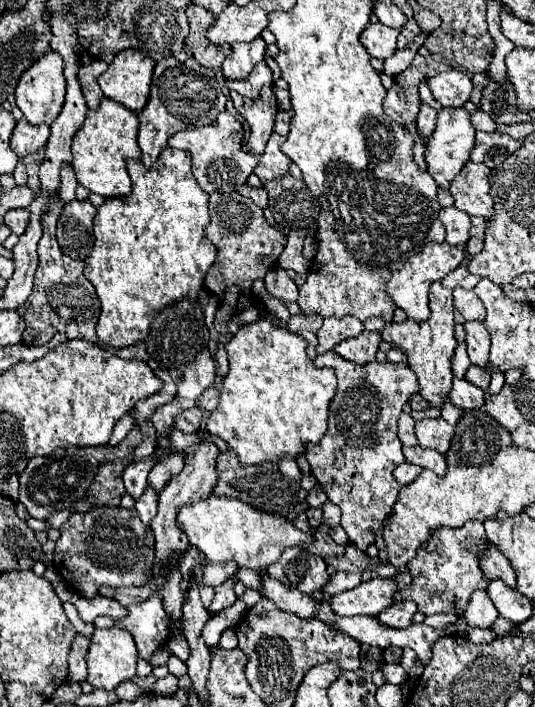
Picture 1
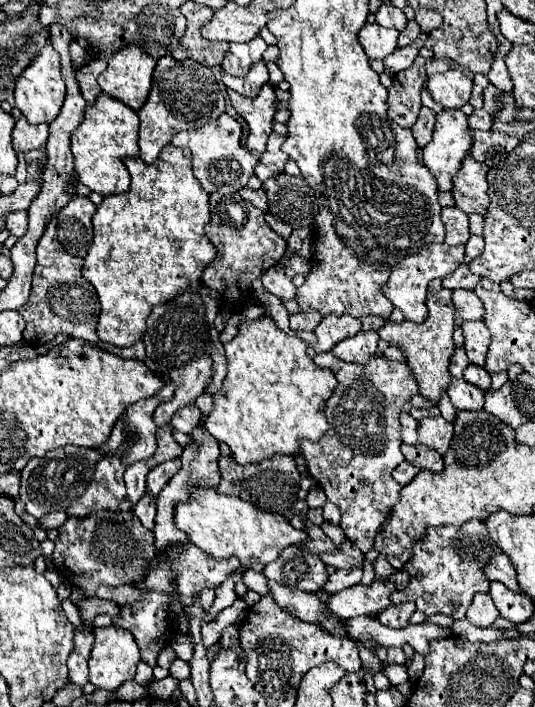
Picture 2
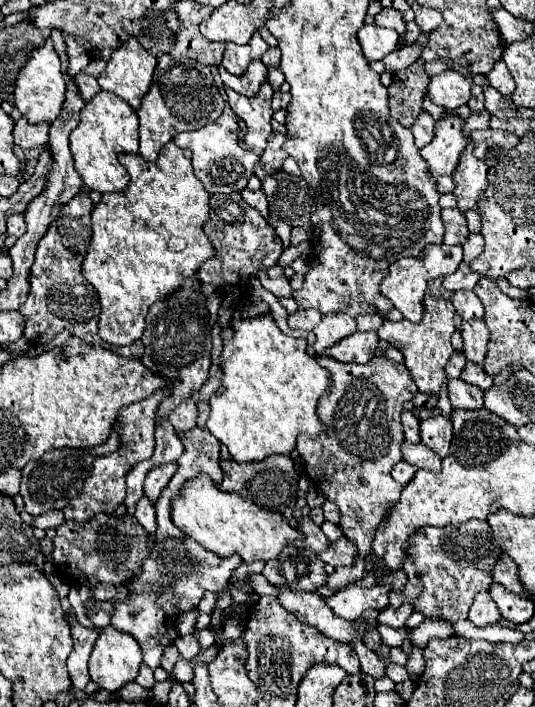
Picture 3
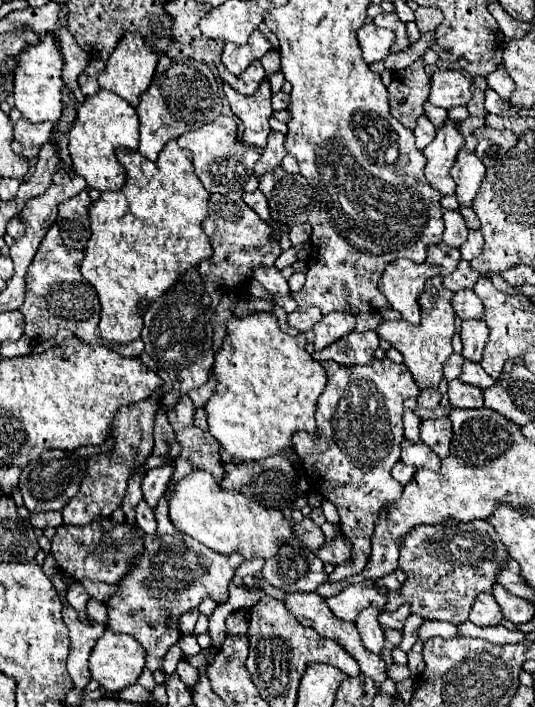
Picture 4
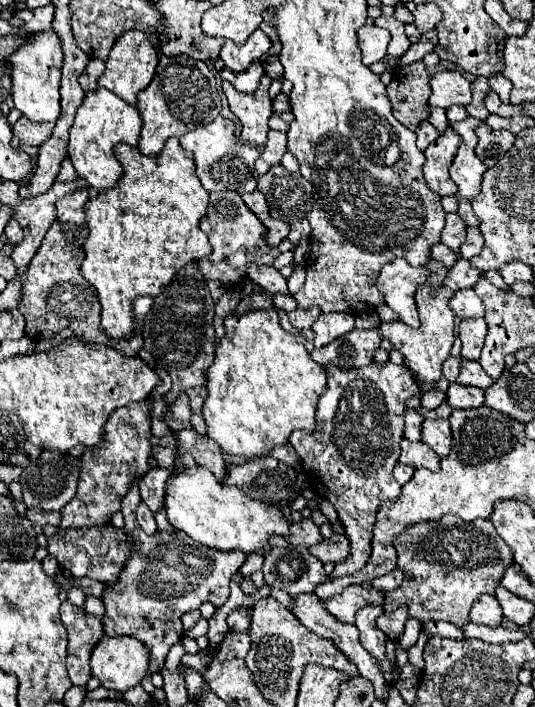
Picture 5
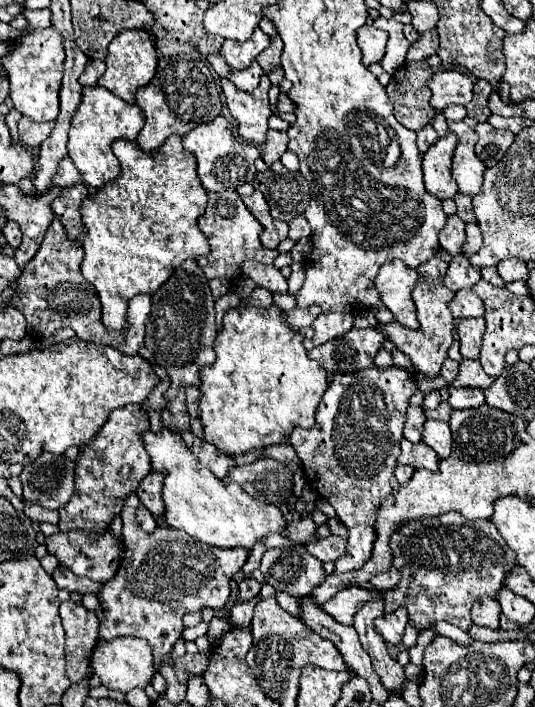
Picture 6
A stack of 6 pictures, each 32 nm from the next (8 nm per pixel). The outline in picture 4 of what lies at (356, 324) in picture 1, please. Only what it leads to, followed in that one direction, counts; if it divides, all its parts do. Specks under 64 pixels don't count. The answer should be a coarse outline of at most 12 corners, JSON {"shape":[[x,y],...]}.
{"shape":[[330,312],[314,326],[314,350],[324,350],[356,326],[354,316]]}

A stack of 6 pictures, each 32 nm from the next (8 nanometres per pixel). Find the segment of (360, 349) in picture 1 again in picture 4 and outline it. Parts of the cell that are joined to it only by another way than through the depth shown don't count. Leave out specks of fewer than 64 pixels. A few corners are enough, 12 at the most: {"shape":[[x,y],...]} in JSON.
{"shape":[[352,332],[314,360],[368,364],[378,348],[378,334]]}

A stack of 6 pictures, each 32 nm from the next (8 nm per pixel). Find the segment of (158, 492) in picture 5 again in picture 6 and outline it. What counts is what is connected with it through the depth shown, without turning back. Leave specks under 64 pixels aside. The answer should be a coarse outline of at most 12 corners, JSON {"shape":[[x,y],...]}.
{"shape":[[150,472],[138,486],[140,502],[154,514],[164,512],[164,474]]}

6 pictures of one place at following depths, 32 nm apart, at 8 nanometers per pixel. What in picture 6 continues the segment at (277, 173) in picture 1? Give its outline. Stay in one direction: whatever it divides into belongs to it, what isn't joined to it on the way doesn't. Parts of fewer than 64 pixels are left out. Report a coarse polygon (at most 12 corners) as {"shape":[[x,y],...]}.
{"shape":[[270,130],[256,160],[264,172],[286,152],[286,132]]}

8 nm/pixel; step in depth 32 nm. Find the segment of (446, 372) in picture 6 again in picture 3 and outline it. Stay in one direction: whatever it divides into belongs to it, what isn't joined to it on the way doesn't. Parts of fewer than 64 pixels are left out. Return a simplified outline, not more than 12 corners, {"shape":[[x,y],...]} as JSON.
{"shape":[[454,352],[446,364],[448,378],[460,378],[466,356]]}

